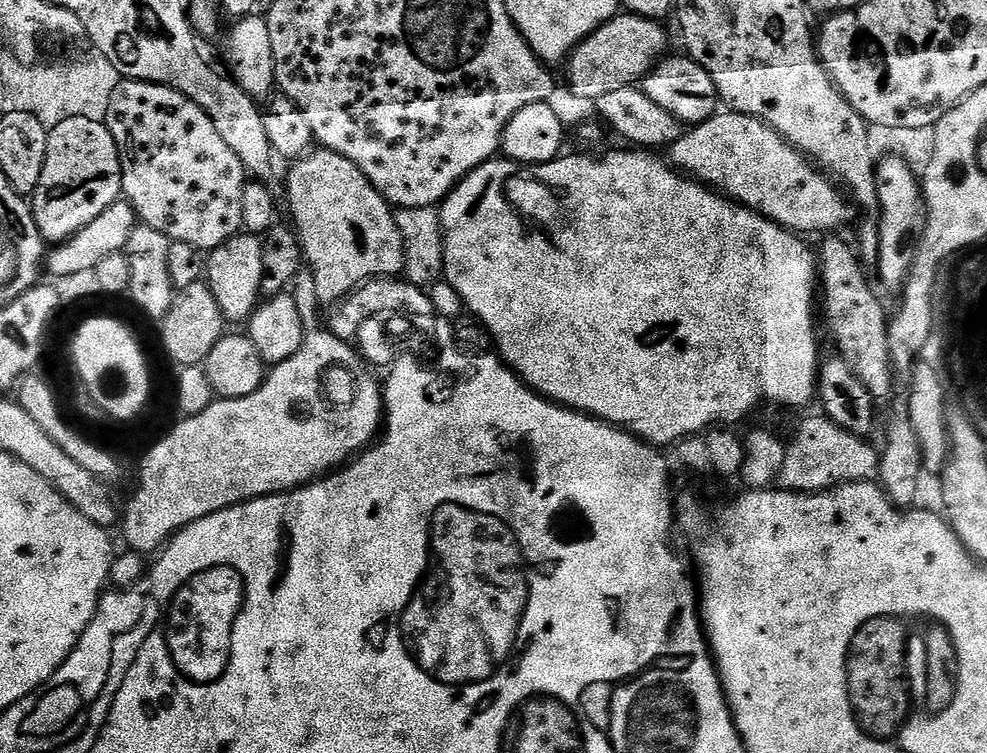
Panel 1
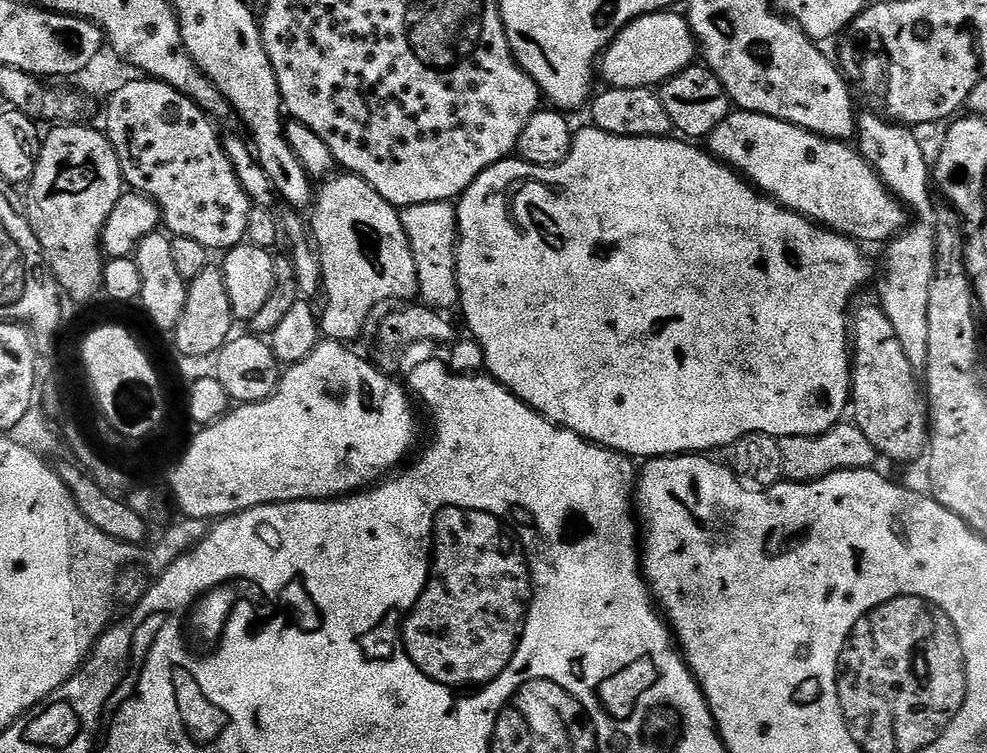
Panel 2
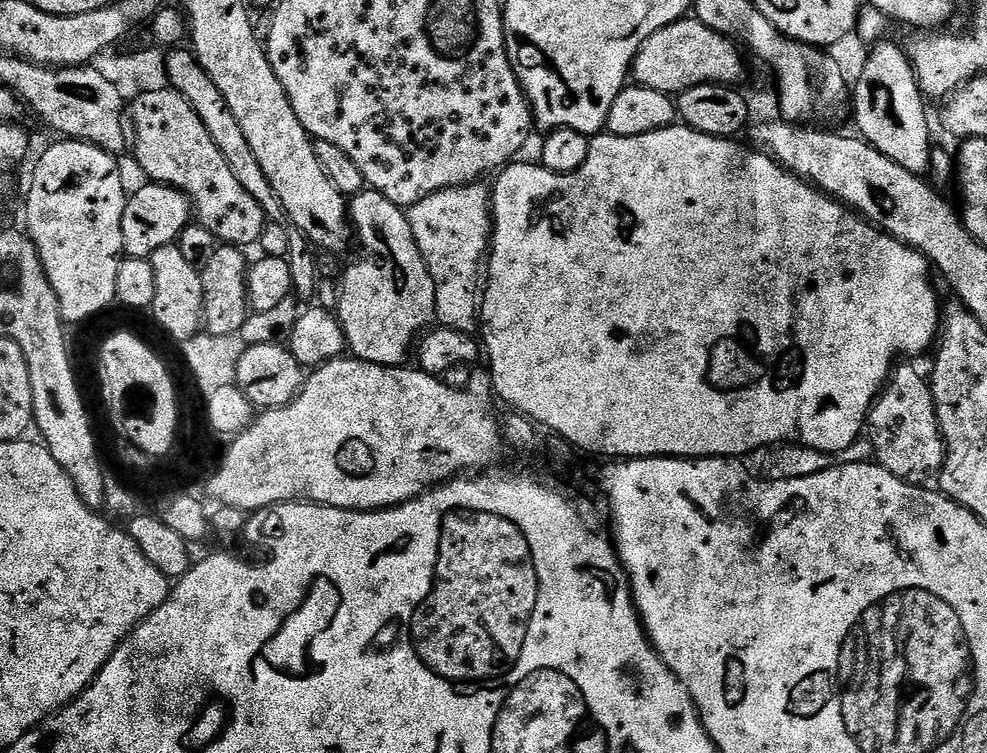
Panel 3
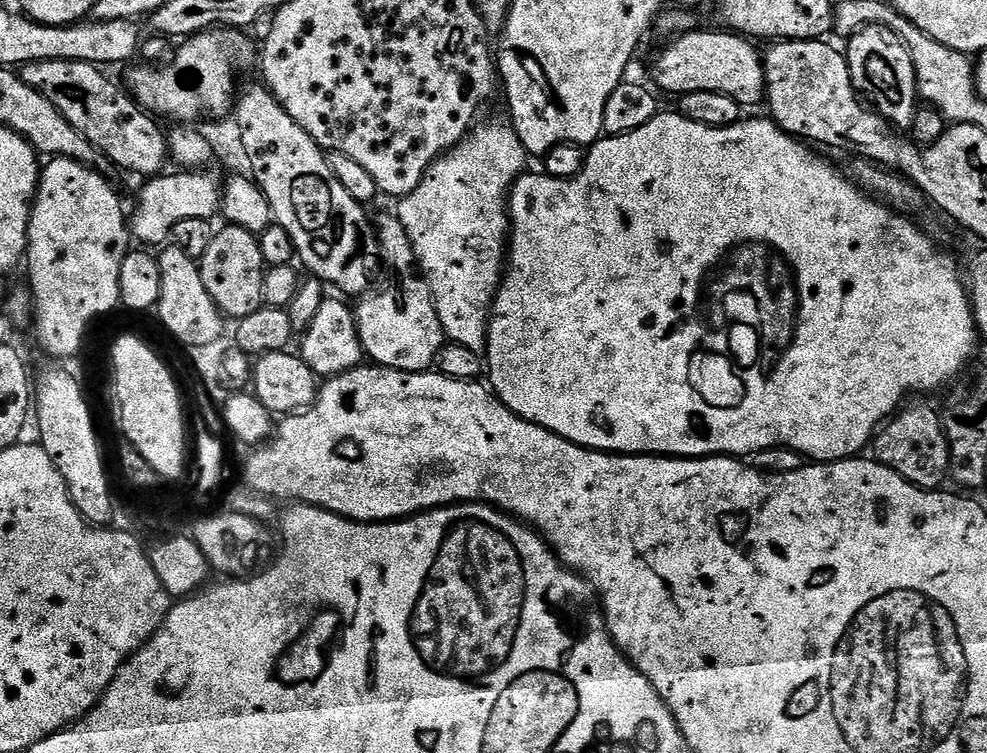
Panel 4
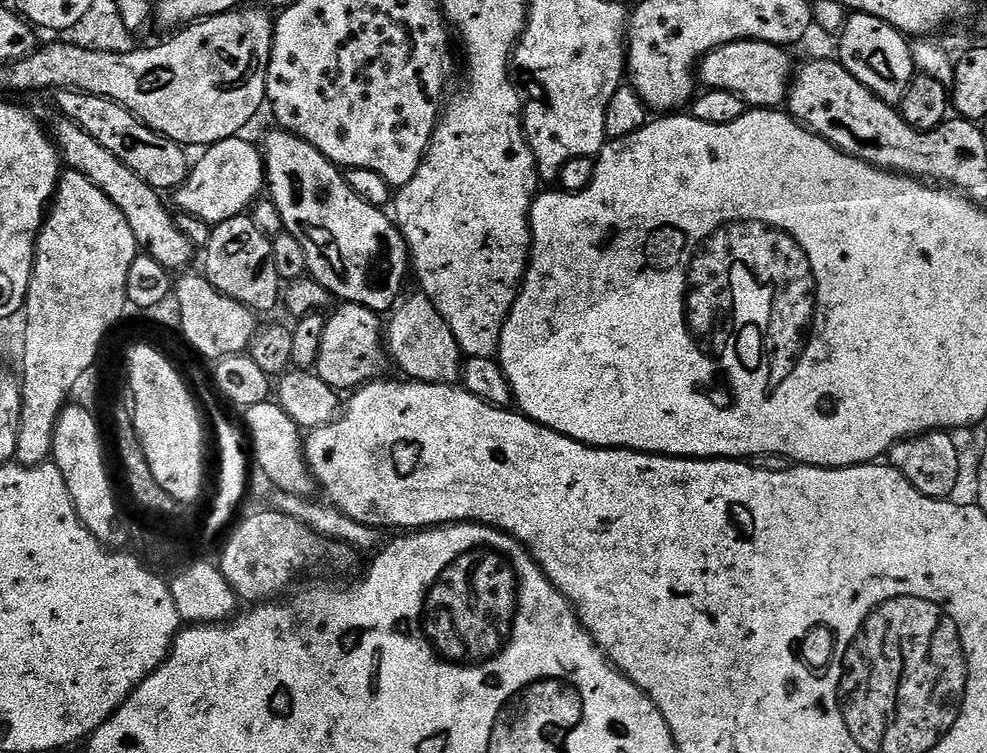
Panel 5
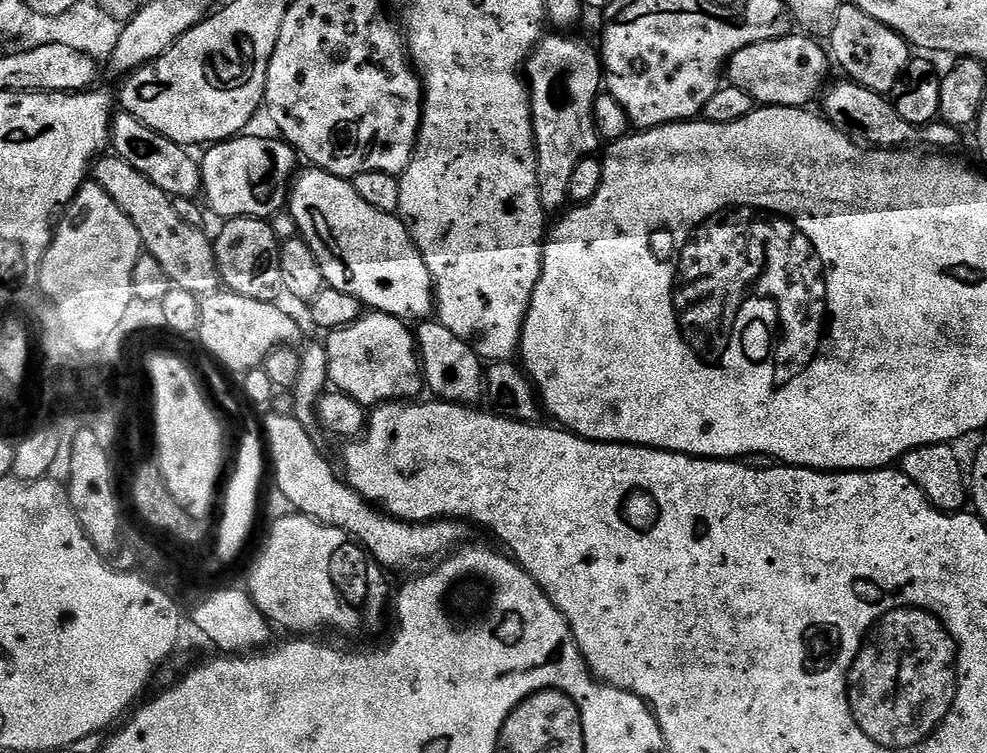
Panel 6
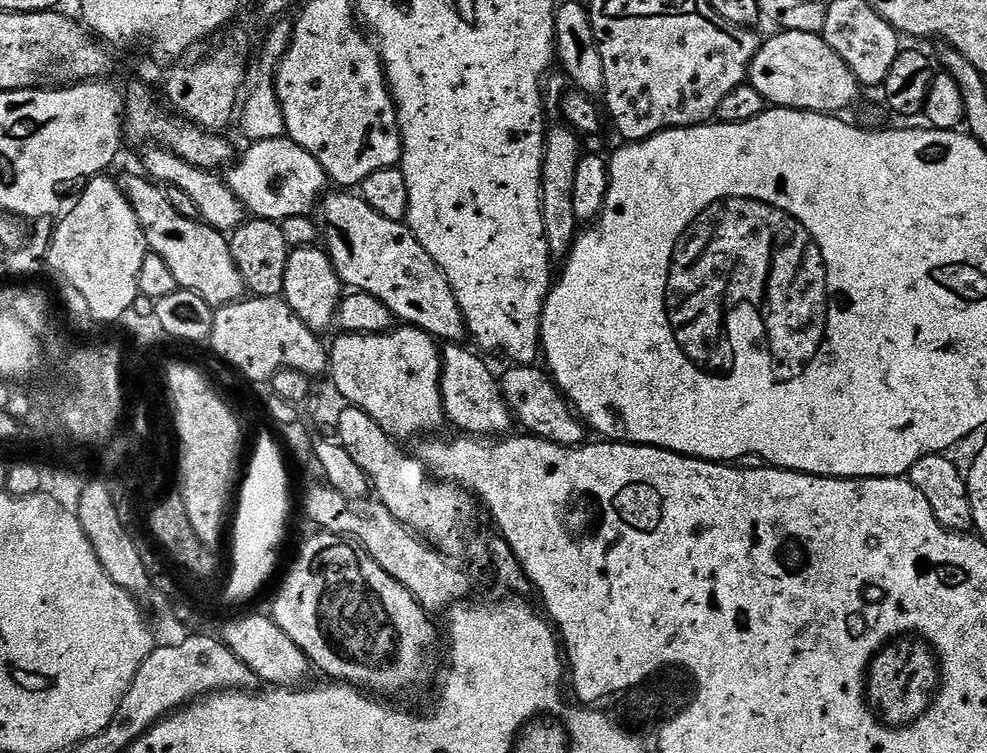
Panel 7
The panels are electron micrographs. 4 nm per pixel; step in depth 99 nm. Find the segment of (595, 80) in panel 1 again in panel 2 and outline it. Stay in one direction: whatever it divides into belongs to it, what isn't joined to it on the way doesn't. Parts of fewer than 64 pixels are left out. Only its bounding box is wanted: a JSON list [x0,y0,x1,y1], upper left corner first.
[598,10,698,88]

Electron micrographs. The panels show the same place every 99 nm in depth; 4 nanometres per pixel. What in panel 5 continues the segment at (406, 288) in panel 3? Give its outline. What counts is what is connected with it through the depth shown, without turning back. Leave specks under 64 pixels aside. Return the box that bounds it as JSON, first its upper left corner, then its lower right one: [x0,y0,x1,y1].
[386,290,462,384]

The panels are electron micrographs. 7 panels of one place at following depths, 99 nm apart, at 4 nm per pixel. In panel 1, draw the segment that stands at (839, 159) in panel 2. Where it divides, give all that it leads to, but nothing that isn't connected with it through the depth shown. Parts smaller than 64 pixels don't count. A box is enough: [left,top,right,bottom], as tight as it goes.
[670,110,854,234]

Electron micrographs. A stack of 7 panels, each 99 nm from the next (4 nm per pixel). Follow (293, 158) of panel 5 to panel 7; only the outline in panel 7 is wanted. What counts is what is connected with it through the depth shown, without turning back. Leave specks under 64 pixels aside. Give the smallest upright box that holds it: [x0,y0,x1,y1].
[314,190,465,342]

